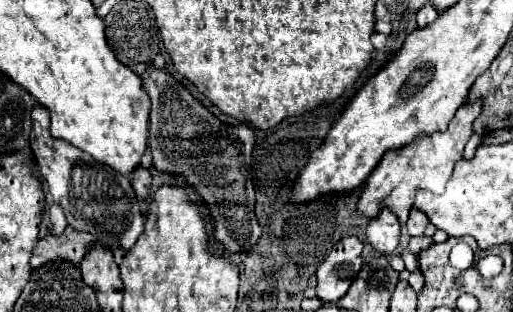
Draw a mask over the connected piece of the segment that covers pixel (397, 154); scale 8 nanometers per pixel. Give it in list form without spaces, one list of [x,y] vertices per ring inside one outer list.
[[[477,99],[477,103],[465,103],[451,119],[447,131],[435,131],[433,135],[419,135],[415,143],[387,151],[365,181],[363,193],[359,197],[359,211],[369,217],[375,217],[383,207],[389,207],[399,217],[399,223],[405,225],[417,191],[443,193],[445,183],[453,173],[453,165],[463,159],[463,147],[473,133],[473,121],[481,113],[481,107],[483,107],[481,99]]]

